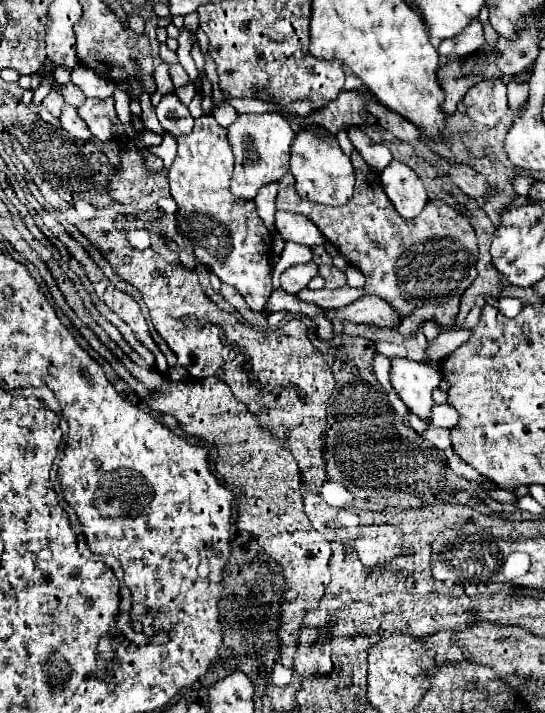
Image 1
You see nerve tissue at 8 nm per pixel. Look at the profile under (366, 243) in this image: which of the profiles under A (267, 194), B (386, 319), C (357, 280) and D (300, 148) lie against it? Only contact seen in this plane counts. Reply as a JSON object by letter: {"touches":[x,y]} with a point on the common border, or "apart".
{"A":{"touches":[275,199]},"B":{"touches":[390,306]},"C":{"touches":[360,272]},"D":{"touches":[329,204]}}

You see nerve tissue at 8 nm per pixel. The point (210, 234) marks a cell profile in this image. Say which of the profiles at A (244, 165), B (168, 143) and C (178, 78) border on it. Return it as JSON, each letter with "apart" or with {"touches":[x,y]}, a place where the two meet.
{"A":{"touches":[233,170]},"B":{"touches":[176,154]},"C":"apart"}

